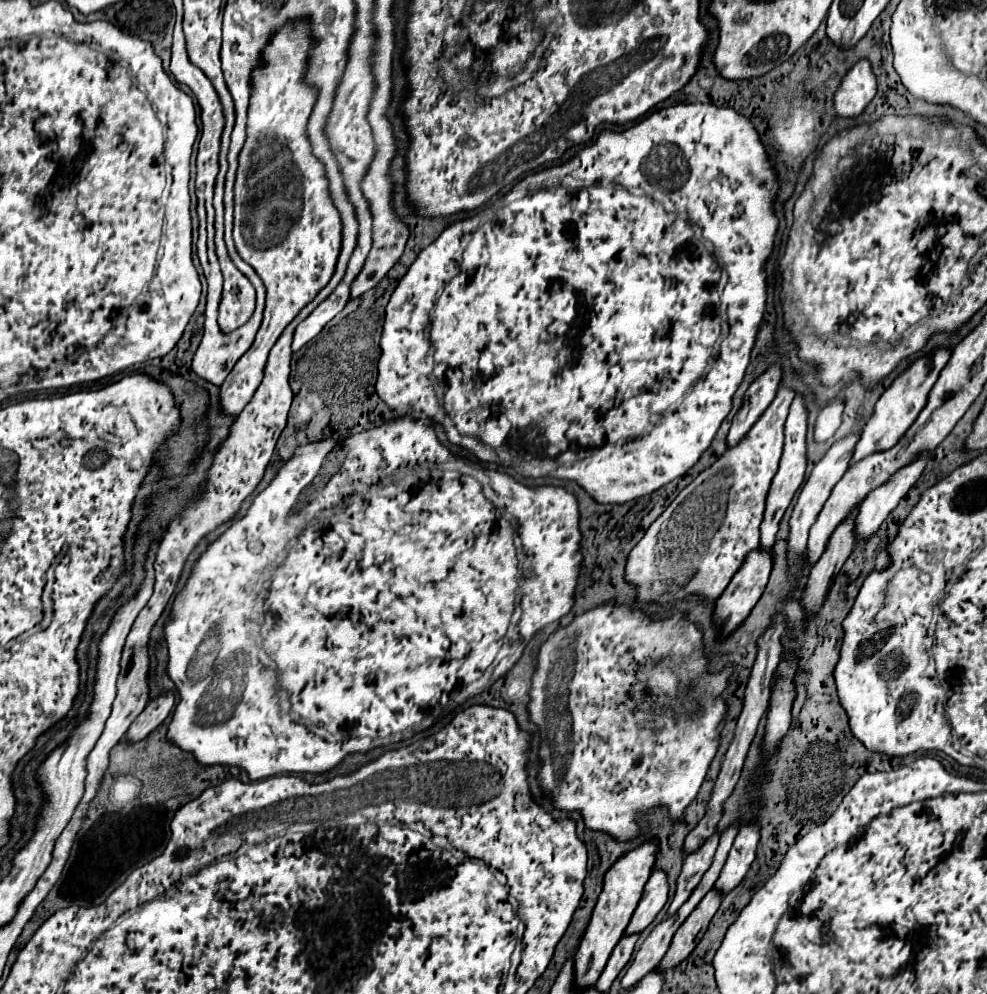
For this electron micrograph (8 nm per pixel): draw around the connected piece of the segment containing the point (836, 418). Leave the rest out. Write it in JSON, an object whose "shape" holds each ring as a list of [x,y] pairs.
{"shape":[[[836,395],[828,405],[822,407],[816,427],[814,427],[814,439],[816,441],[826,441],[834,435],[834,431],[840,427],[840,419],[842,419],[842,411],[844,411],[844,395]]]}

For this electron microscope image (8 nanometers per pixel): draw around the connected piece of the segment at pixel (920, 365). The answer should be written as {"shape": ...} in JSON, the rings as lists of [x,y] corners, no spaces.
{"shape":[[[938,349],[936,353],[932,355],[926,355],[926,357],[918,357],[916,361],[912,361],[908,365],[908,369],[904,369],[892,383],[890,387],[886,387],[886,391],[880,395],[880,399],[876,401],[874,405],[874,413],[870,417],[870,421],[864,425],[864,431],[862,431],[862,437],[856,445],[856,451],[854,451],[854,457],[852,457],[852,463],[864,459],[866,455],[874,453],[874,451],[884,451],[884,449],[890,449],[892,445],[898,443],[898,439],[908,431],[908,427],[914,423],[914,419],[918,417],[918,413],[922,411],[922,407],[926,405],[926,397],[928,397],[928,391],[932,389],[932,385],[936,383],[938,375],[940,375],[940,369],[948,363],[950,359],[950,349]]]}

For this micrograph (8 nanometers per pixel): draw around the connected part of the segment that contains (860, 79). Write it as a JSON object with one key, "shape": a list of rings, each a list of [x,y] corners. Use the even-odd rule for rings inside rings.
{"shape":[[[866,59],[858,61],[844,77],[840,89],[834,95],[834,107],[838,117],[858,117],[864,107],[876,95],[876,77]]]}

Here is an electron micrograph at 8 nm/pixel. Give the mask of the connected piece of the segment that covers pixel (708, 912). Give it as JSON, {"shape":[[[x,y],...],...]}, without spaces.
{"shape":[[[714,889],[700,901],[700,905],[692,911],[692,915],[676,931],[668,953],[664,955],[664,959],[658,965],[658,973],[668,973],[670,969],[678,967],[684,959],[688,959],[688,955],[696,949],[698,941],[706,933],[710,919],[714,917],[714,913],[720,907],[720,901],[722,901],[722,895]]]}

